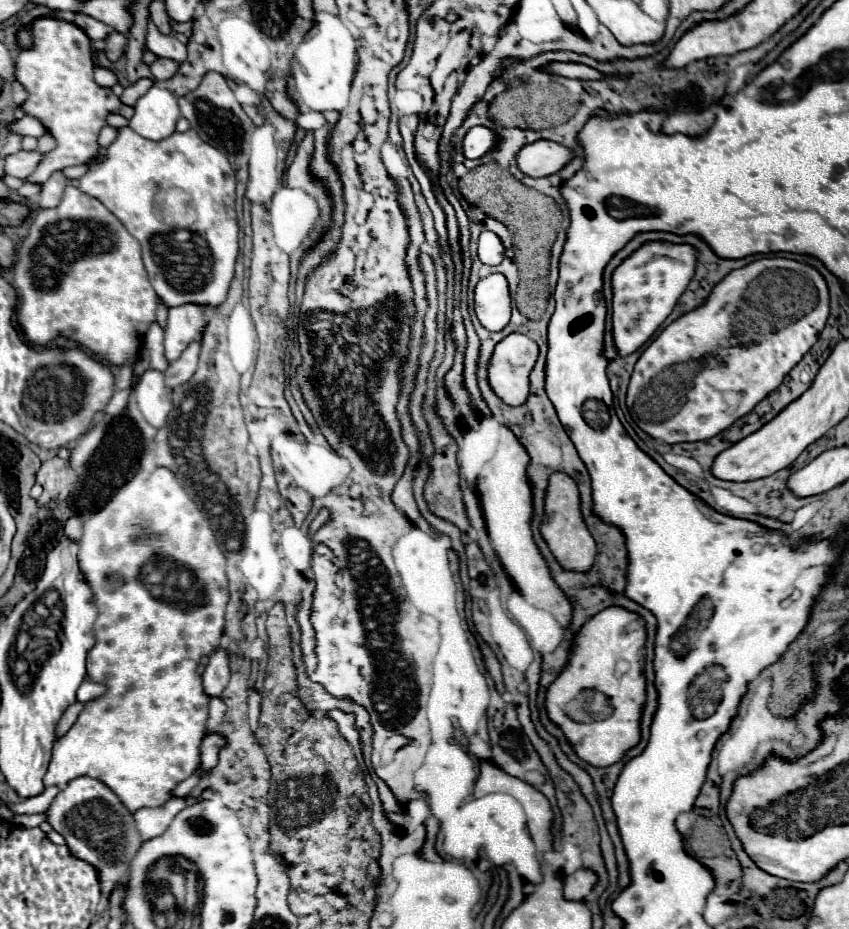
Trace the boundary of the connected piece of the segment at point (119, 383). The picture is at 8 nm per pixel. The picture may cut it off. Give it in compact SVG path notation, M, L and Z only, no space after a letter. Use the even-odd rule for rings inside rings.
M122 366L122 368L116 368L116 370L112 370L114 372L114 376L116 376L116 388L118 390L126 390L128 386L130 386L130 368L128 366Z

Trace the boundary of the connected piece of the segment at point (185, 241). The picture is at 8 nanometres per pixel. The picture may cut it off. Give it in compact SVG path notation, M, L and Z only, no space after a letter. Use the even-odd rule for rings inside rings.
M128 126L118 128L118 136L106 148L104 160L94 162L78 182L80 182L78 188L82 192L98 198L124 224L124 228L140 242L142 262L146 266L148 278L166 308L174 308L182 304L218 308L226 300L228 286L234 276L234 262L238 256L238 220L236 220L236 208L234 208L236 180L234 180L234 170L228 164L226 156L214 146L206 144L196 134L196 130L190 128L186 132L174 132L162 142L152 142L152 140L142 138ZM166 188L180 188L192 196L198 218L196 222L192 222L190 226L182 230L188 230L196 236L168 236L168 232L174 232L178 228L168 226L154 214L154 196L158 190L166 190Z

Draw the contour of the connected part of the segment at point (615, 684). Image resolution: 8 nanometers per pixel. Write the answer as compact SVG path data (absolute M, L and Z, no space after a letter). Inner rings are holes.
M618 606L602 610L574 634L568 664L546 690L544 706L550 722L554 722L564 732L576 756L588 762L590 766L596 768L612 766L624 756L628 748L636 746L640 740L638 718L646 700L646 688L644 688L646 680L642 674L644 656L646 656L644 644L646 644L646 630L644 630L644 620L640 616ZM584 688L598 690L610 698L614 706L610 718L590 724L578 724L566 716L564 712L566 702L572 700Z

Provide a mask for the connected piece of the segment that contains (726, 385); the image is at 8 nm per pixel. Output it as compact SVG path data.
M758 258L738 270L732 270L712 290L700 310L692 310L650 342L640 354L630 376L626 406L636 416L638 428L654 440L666 444L710 440L730 428L738 418L776 390L788 372L814 346L830 314L830 290L822 274L804 262L792 258Z

